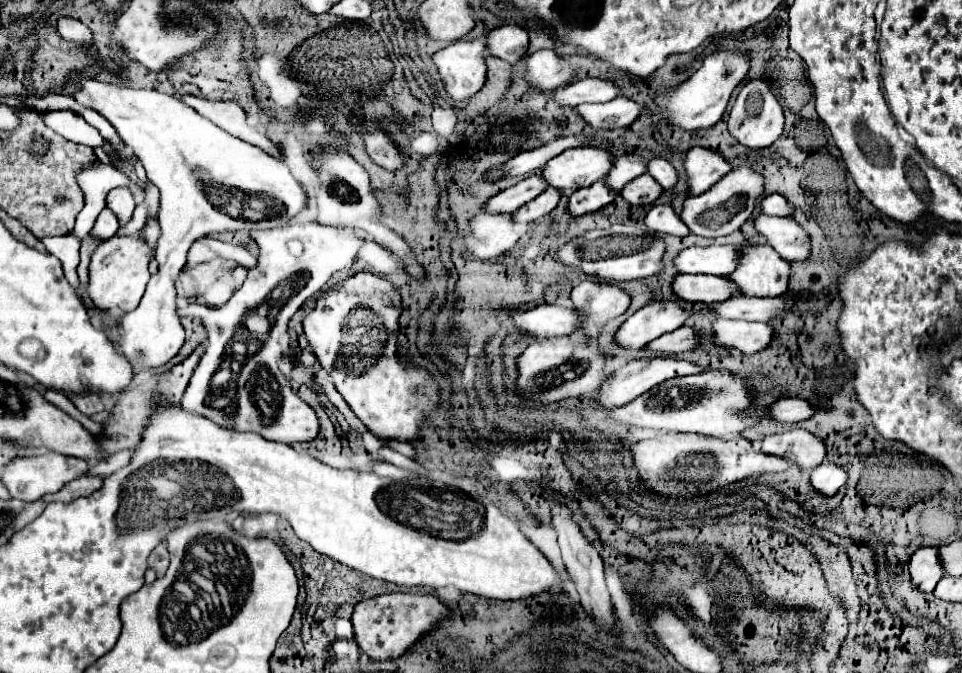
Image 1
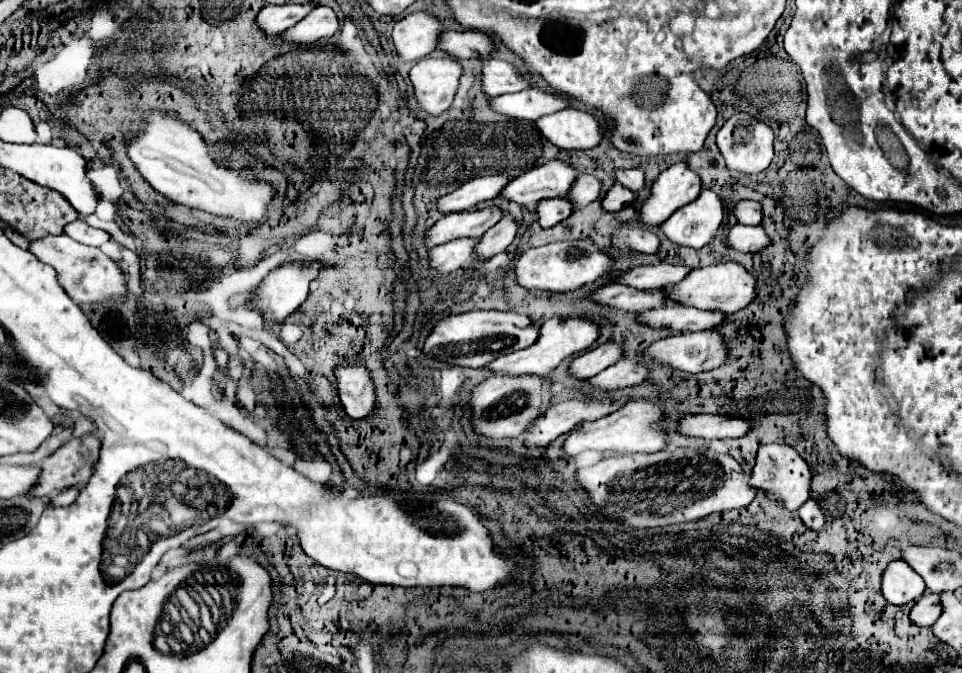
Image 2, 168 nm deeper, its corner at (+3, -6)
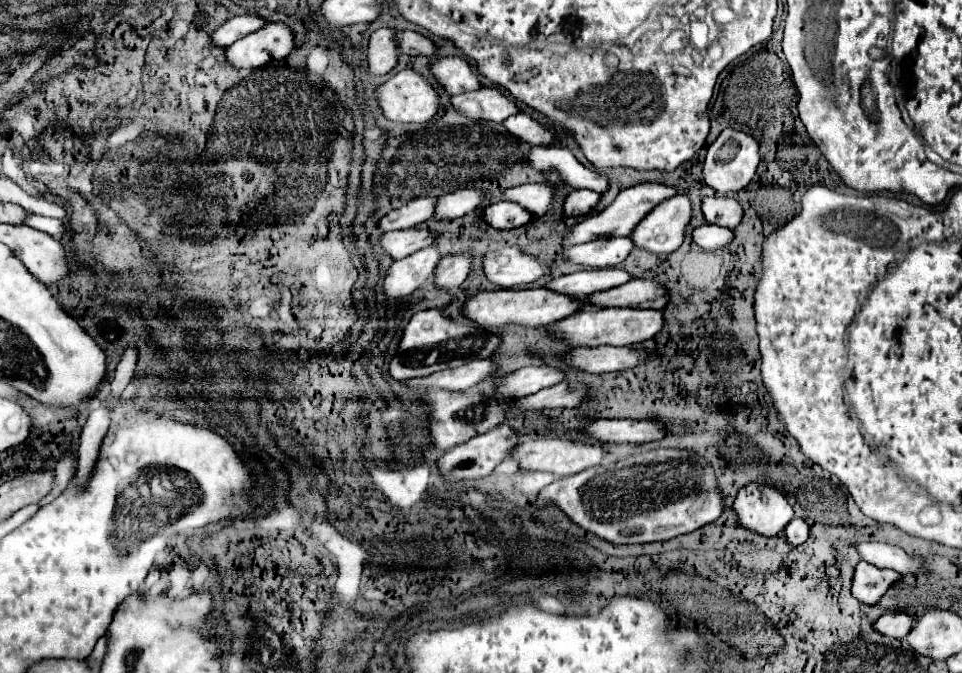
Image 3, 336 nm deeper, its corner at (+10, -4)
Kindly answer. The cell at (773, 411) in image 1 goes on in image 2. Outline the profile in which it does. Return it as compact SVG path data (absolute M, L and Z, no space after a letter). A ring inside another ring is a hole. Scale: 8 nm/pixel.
M698 414L688 416L680 424L680 432L688 436L700 436L700 438L740 438L746 436L746 432L754 430L754 424L750 420L742 418L730 418L724 414Z

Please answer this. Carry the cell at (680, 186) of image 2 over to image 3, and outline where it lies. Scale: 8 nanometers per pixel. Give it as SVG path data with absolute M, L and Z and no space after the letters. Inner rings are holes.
M637 184L633 188L621 190L617 194L617 198L601 212L587 216L585 220L577 222L575 226L569 228L569 232L563 236L561 246L575 246L575 244L583 244L583 242L591 242L591 240L599 240L599 238L617 238L617 236L629 236L631 230L635 228L635 222L639 222L639 218L643 218L643 214L647 214L647 210L651 210L651 206L663 202L663 198L675 196L677 190L665 184Z

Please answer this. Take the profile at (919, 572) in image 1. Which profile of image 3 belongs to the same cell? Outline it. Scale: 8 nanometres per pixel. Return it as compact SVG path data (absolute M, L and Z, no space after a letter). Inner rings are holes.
M861 560L853 572L851 594L855 598L859 598L859 602L877 604L879 598L891 586L891 582L895 582L895 578L899 578L899 574L895 574L895 570L881 570L881 568L875 568Z

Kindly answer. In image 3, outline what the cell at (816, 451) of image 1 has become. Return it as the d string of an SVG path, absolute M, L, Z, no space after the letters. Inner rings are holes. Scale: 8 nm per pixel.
M751 482L741 488L733 510L741 528L765 538L777 536L793 520L793 508L785 496L763 482Z

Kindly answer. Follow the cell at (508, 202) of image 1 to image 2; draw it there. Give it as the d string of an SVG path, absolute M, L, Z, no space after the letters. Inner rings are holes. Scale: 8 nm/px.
M488 204L484 208L472 212L450 212L442 216L436 226L428 232L428 246L438 246L442 242L450 242L454 238L480 238L488 228L492 228L498 220L502 220L508 212L500 206Z

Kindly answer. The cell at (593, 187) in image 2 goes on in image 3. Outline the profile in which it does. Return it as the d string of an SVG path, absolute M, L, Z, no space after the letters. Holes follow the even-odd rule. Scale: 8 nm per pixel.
M523 184L523 186L507 188L503 192L501 200L515 202L521 208L525 208L527 212L531 212L533 216L543 216L551 204L553 192L555 190L551 186L545 186L545 184Z

